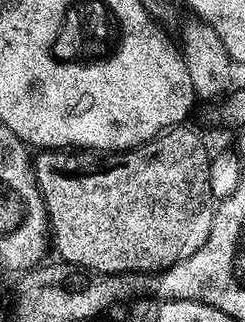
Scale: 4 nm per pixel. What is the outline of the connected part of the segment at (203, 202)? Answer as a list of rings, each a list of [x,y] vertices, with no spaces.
[[[179,125],[171,127],[169,131],[142,143],[138,147],[131,147],[129,151],[121,153],[106,153],[95,157],[90,153],[75,153],[70,149],[42,149],[37,152],[33,160],[34,176],[38,178],[38,188],[46,206],[46,216],[50,219],[50,233],[53,250],[58,250],[57,258],[64,263],[73,263],[75,267],[83,267],[88,273],[128,273],[129,271],[144,271],[157,273],[176,265],[176,261],[184,261],[184,257],[192,257],[204,241],[208,241],[208,233],[212,229],[216,199],[210,194],[209,167],[212,158],[206,148],[206,139],[196,132],[189,131],[189,126]]]

